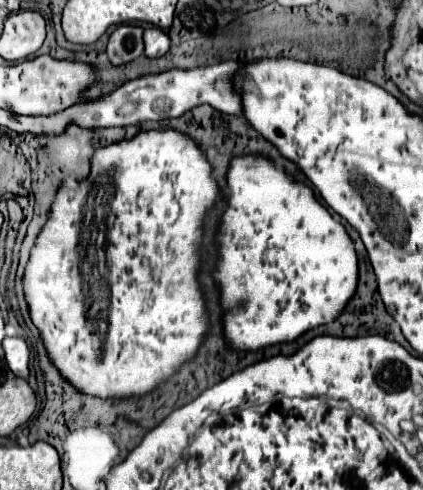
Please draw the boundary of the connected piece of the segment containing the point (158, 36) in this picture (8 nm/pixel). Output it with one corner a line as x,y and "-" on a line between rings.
147,28
143,34
143,40
145,40
145,54
149,58
163,56
171,44
167,32
163,32
161,28

